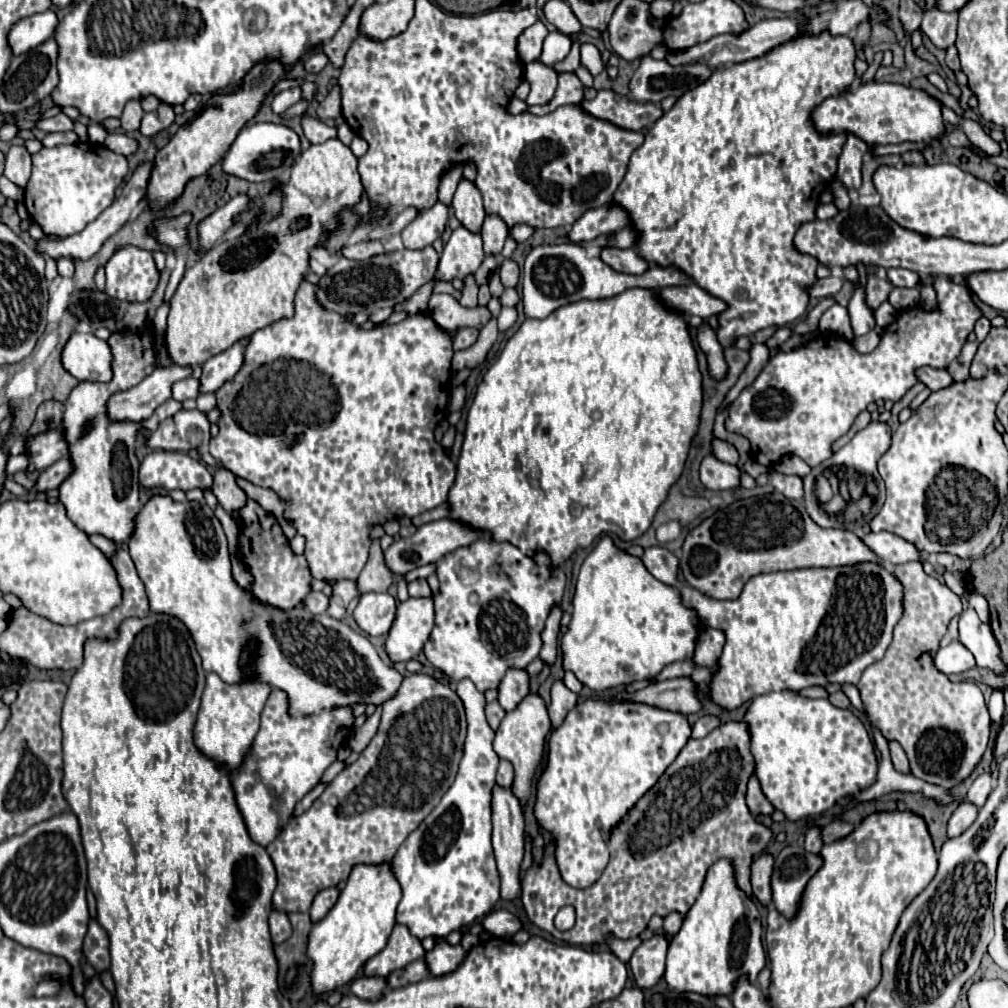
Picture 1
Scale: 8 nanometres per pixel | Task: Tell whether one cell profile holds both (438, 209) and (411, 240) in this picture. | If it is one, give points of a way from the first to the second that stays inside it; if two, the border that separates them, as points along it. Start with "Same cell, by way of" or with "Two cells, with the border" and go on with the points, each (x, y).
Same cell, by way of (422, 224)

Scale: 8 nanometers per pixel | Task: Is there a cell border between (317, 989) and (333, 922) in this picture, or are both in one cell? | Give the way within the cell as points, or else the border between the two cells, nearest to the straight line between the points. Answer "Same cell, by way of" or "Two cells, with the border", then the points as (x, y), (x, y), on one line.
Same cell, by way of (325, 956)

